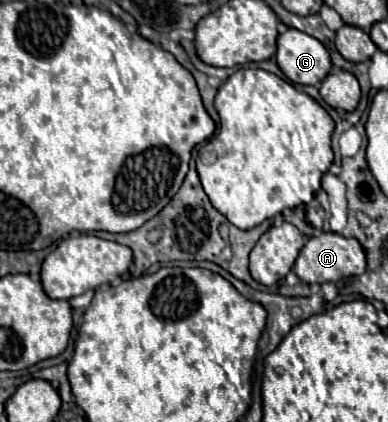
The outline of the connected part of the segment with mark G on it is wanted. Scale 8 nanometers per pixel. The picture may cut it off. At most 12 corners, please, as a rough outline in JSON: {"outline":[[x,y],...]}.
{"outline":[[288,28],[276,40],[280,70],[294,84],[318,86],[328,50]]}

